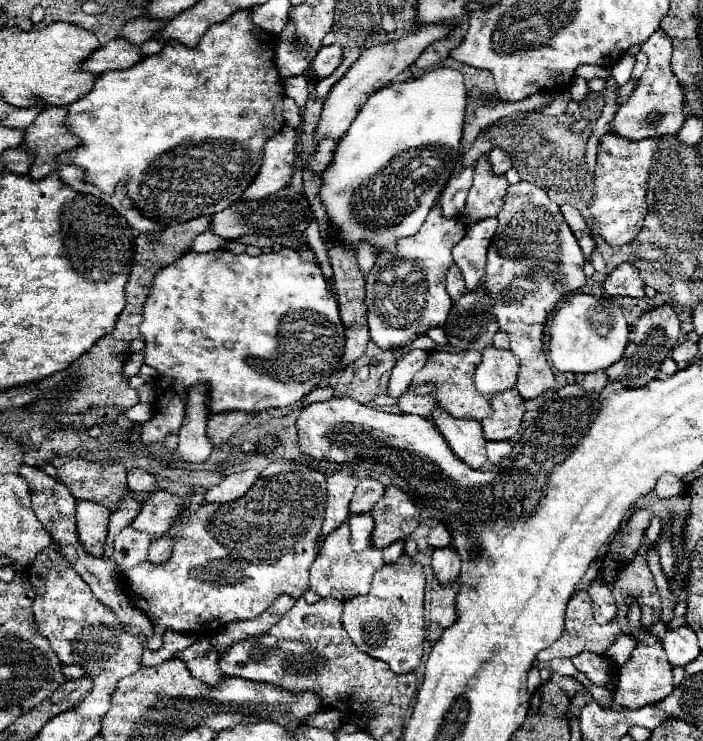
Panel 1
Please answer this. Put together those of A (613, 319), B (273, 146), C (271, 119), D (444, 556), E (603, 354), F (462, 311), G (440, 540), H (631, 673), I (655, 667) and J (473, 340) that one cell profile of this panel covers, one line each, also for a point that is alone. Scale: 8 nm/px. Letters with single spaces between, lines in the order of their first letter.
A E
B
C
D
F J
G
H I

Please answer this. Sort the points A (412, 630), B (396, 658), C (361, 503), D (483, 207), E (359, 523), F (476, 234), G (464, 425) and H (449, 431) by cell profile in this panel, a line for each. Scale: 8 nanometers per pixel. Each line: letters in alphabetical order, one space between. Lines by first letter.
A B
C
D
E
F
G H

